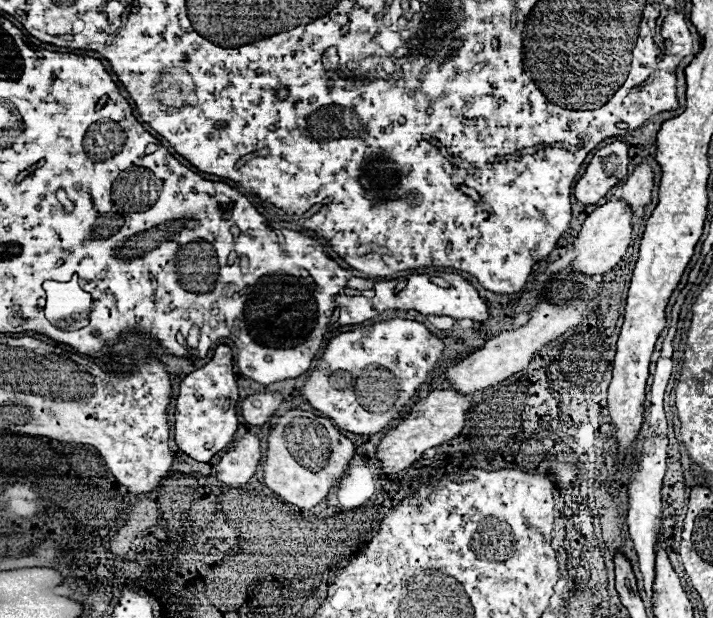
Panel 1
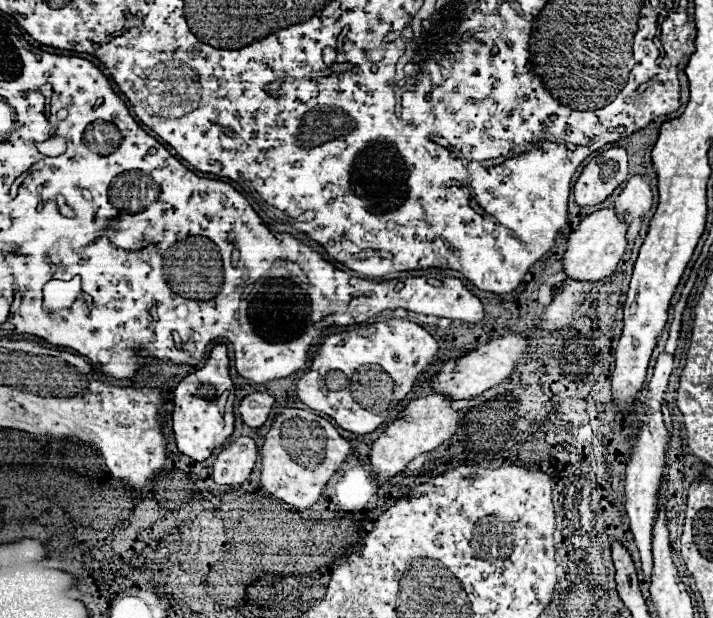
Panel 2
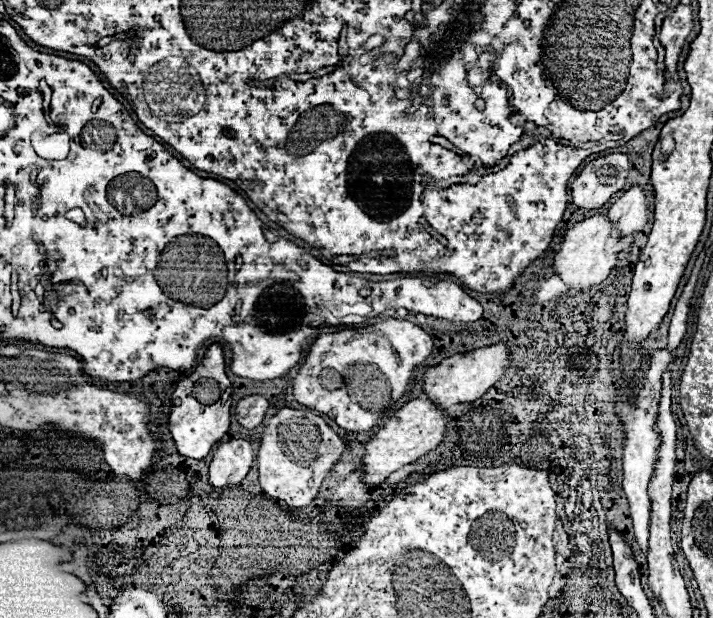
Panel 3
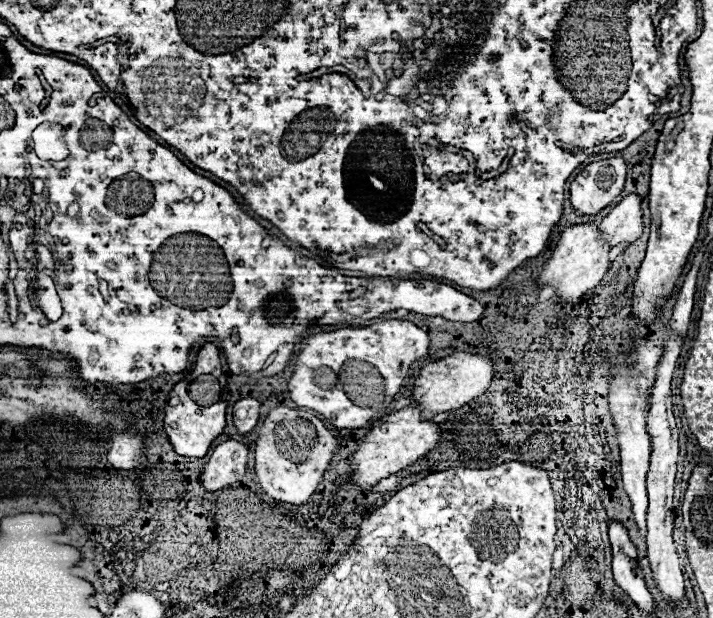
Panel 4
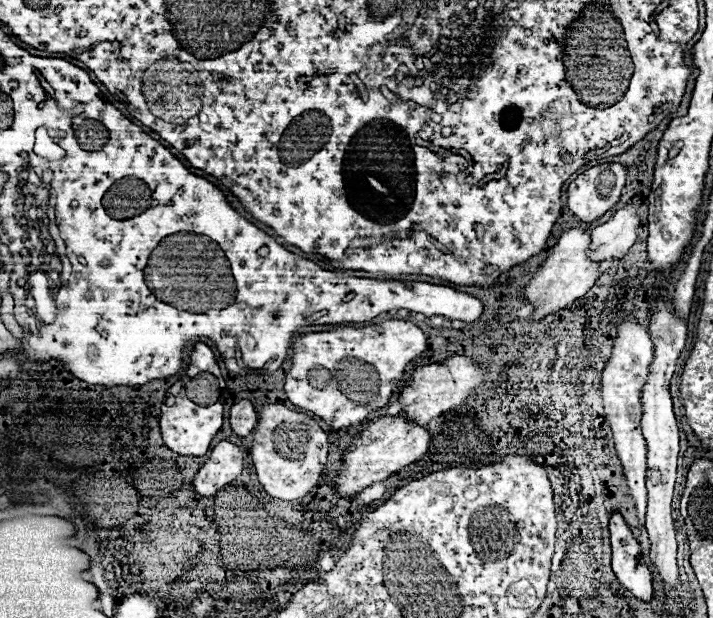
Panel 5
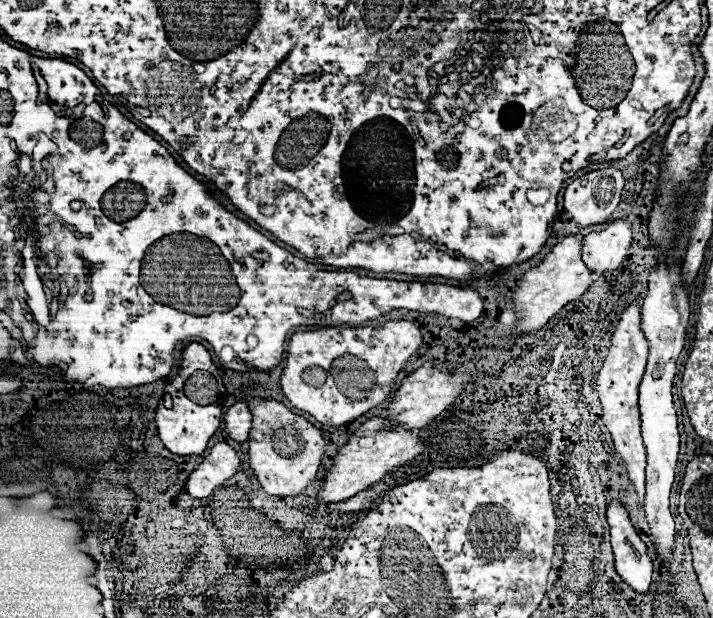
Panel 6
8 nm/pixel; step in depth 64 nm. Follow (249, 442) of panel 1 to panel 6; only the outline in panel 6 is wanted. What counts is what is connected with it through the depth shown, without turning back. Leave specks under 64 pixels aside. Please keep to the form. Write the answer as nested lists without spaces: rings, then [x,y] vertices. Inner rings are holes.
[[[218,442],[202,464],[190,474],[186,492],[192,498],[208,498],[216,488],[220,488],[226,480],[230,480],[240,468],[238,452],[226,444]]]

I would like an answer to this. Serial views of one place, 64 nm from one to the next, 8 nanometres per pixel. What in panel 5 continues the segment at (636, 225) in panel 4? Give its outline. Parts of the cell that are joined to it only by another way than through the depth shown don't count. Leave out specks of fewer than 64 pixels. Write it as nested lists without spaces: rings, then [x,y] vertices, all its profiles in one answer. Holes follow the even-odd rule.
[[[630,202],[624,204],[608,222],[592,230],[592,252],[588,252],[588,256],[596,262],[608,258],[622,258],[636,242],[638,226],[640,218],[636,214],[636,206]]]

